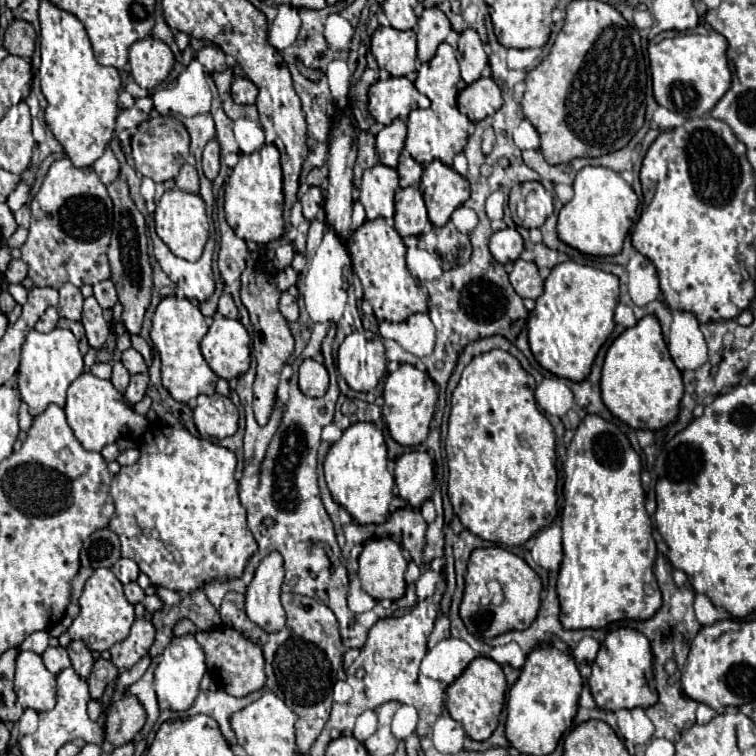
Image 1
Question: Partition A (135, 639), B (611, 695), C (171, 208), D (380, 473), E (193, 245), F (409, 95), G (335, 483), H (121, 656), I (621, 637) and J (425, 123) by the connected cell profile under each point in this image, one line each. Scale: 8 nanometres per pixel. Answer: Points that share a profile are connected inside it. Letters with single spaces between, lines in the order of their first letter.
A H
B I
C E
D G
F
J

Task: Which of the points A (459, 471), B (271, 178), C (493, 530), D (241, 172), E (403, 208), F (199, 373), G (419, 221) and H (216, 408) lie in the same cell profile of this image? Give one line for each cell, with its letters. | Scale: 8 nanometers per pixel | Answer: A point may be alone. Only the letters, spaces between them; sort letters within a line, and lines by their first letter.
A C
B D
E G
F
H

